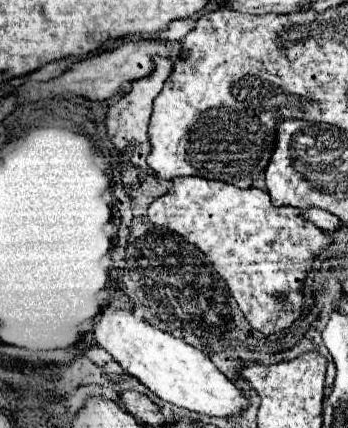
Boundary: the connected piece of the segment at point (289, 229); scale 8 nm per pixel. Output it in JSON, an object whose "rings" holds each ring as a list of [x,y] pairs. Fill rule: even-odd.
{"rings":[[[200,176],[174,178],[172,188],[150,204],[148,218],[204,252],[230,288],[248,324],[266,336],[288,328],[300,316],[300,304],[304,304],[300,298],[312,260],[332,244],[332,236],[306,220],[298,208],[272,206],[268,192],[242,190]],[[276,294],[286,294],[286,312],[282,312]]]}

